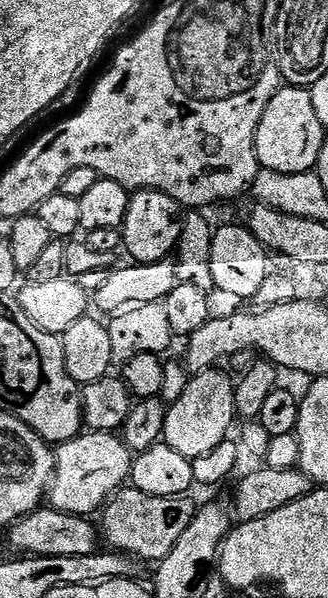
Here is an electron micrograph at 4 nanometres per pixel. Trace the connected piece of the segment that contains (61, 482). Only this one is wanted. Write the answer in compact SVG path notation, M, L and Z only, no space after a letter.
M87 430L75 439L57 444L54 478L48 487L49 506L60 513L93 516L93 511L97 512L129 480L131 466L130 447L121 434L113 431Z

